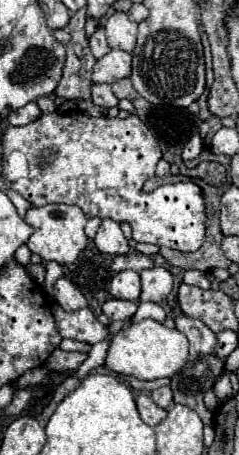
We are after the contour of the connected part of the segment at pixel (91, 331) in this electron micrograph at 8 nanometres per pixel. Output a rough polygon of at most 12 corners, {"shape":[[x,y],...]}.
{"shape":[[90,308],[52,314],[62,338],[96,344],[108,338]]}

